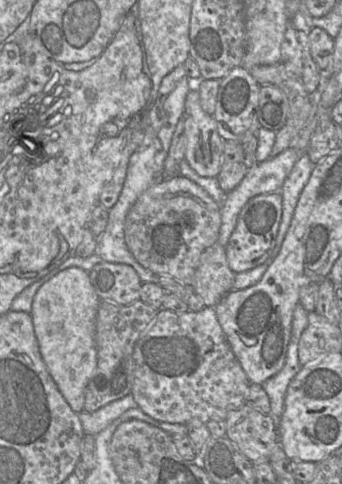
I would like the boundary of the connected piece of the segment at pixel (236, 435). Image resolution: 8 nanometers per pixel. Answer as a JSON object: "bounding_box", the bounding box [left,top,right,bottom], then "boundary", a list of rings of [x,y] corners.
{"bounding_box":[226,404,278,462],"boundary":[[[244,404],[231,412],[226,420],[226,437],[251,462],[269,461],[278,445],[272,418]]]}

